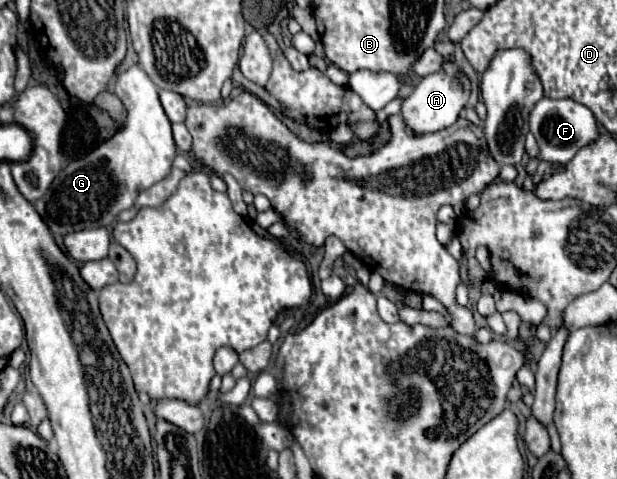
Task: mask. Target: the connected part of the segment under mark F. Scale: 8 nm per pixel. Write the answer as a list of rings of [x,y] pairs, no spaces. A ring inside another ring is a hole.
[[[542,98],[534,106],[534,112],[530,114],[530,132],[534,134],[538,148],[540,148],[538,160],[562,162],[562,164],[570,162],[580,148],[594,144],[600,136],[596,116],[590,112],[590,108],[578,104],[570,98],[562,98],[562,100]]]

